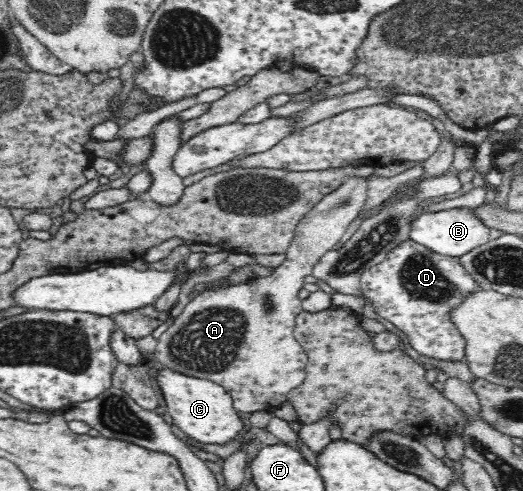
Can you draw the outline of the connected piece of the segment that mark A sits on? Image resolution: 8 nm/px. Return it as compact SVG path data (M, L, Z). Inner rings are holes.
M349 176L339 189L325 195L313 209L309 209L309 213L295 227L295 238L286 251L285 260L271 275L211 288L191 299L158 338L154 351L156 361L177 373L218 383L232 397L237 411L255 413L265 408L272 410L286 401L288 393L304 382L308 362L303 346L294 336L295 319L303 311L299 289L303 287L303 279L312 275L317 261L333 249L345 235L349 223L360 214L367 201L367 183L365 178Z

